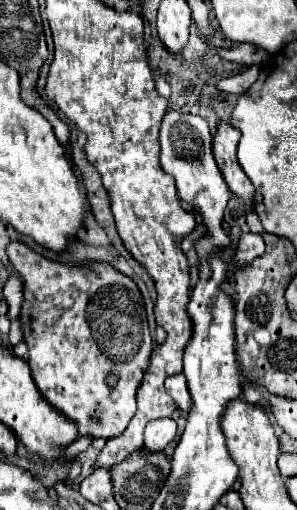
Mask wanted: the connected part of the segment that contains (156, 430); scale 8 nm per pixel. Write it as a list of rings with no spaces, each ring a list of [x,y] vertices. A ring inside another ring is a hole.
[[[159,418],[151,420],[145,428],[145,444],[143,450],[147,452],[161,452],[171,440],[175,440],[177,434],[177,424],[171,418]]]

